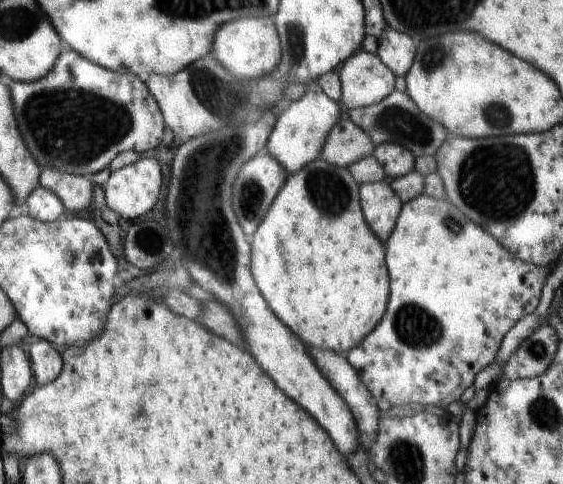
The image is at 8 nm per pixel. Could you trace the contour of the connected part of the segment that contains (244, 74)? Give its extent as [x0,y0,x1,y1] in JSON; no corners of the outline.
[209,16,283,79]

